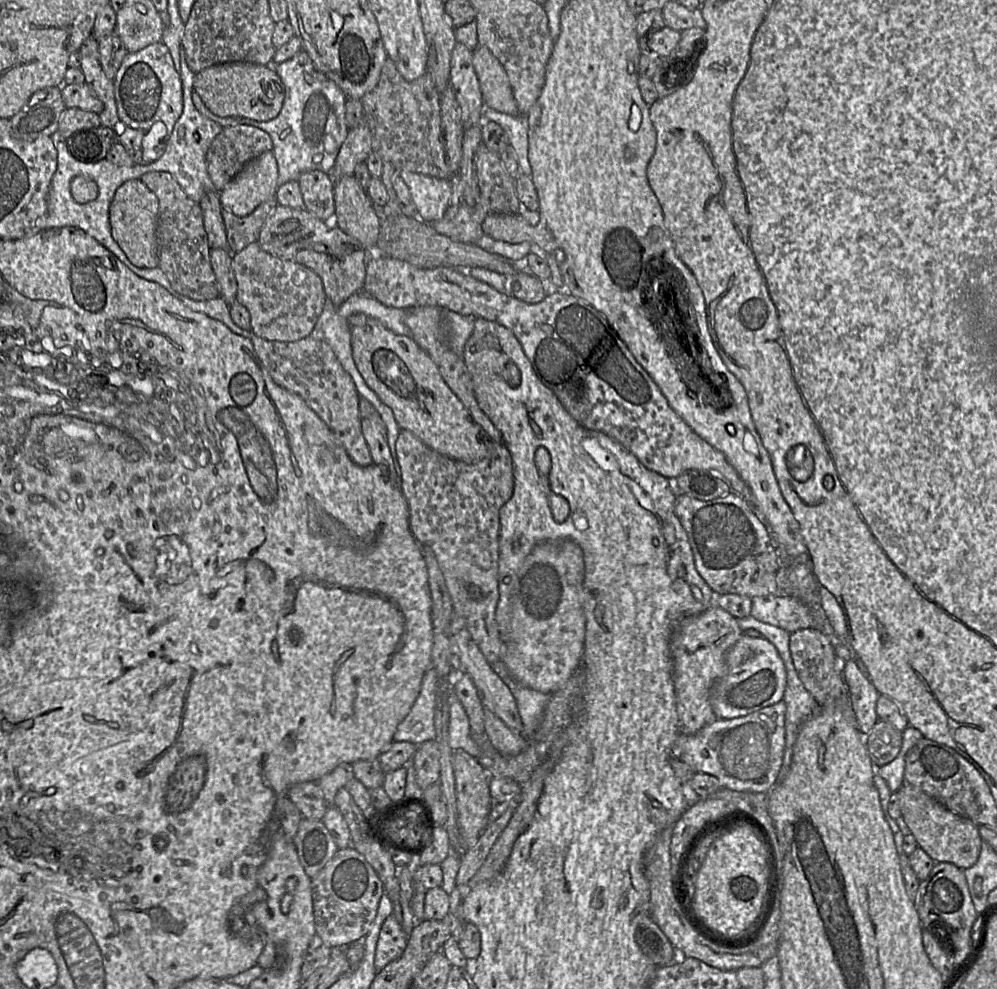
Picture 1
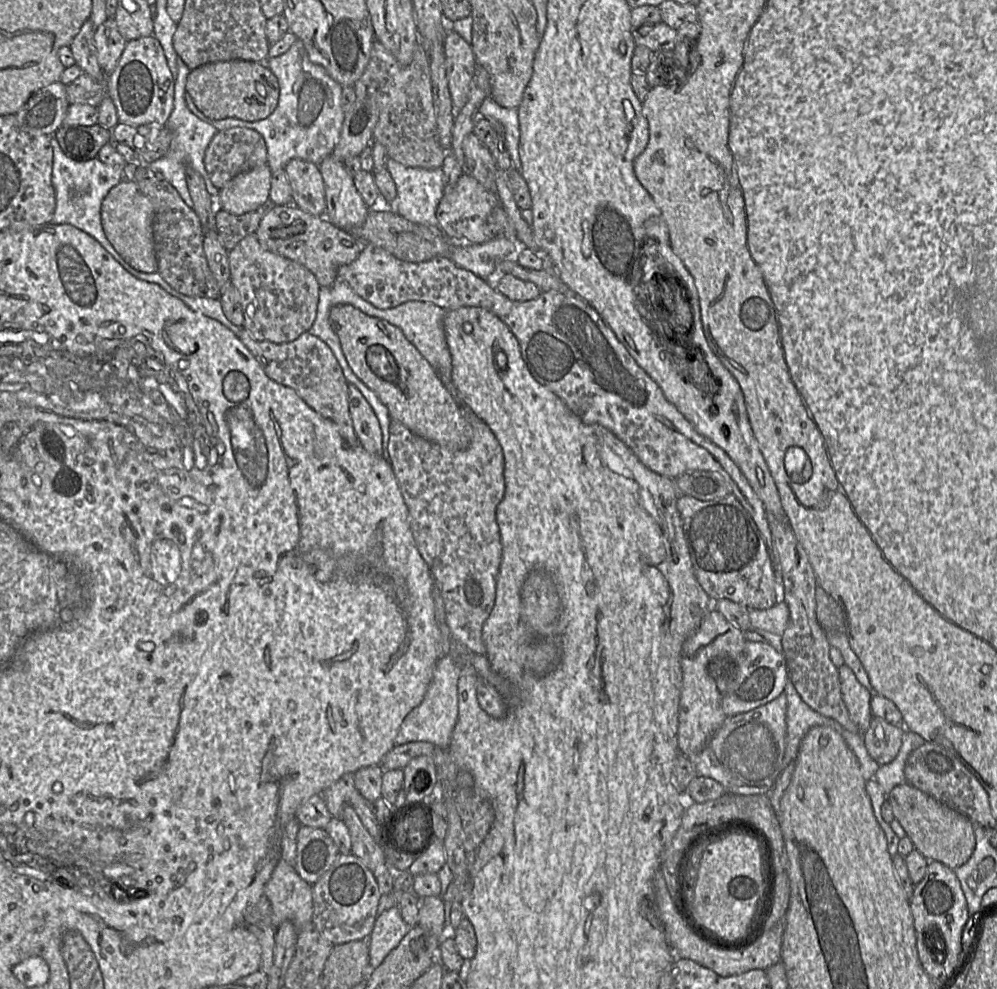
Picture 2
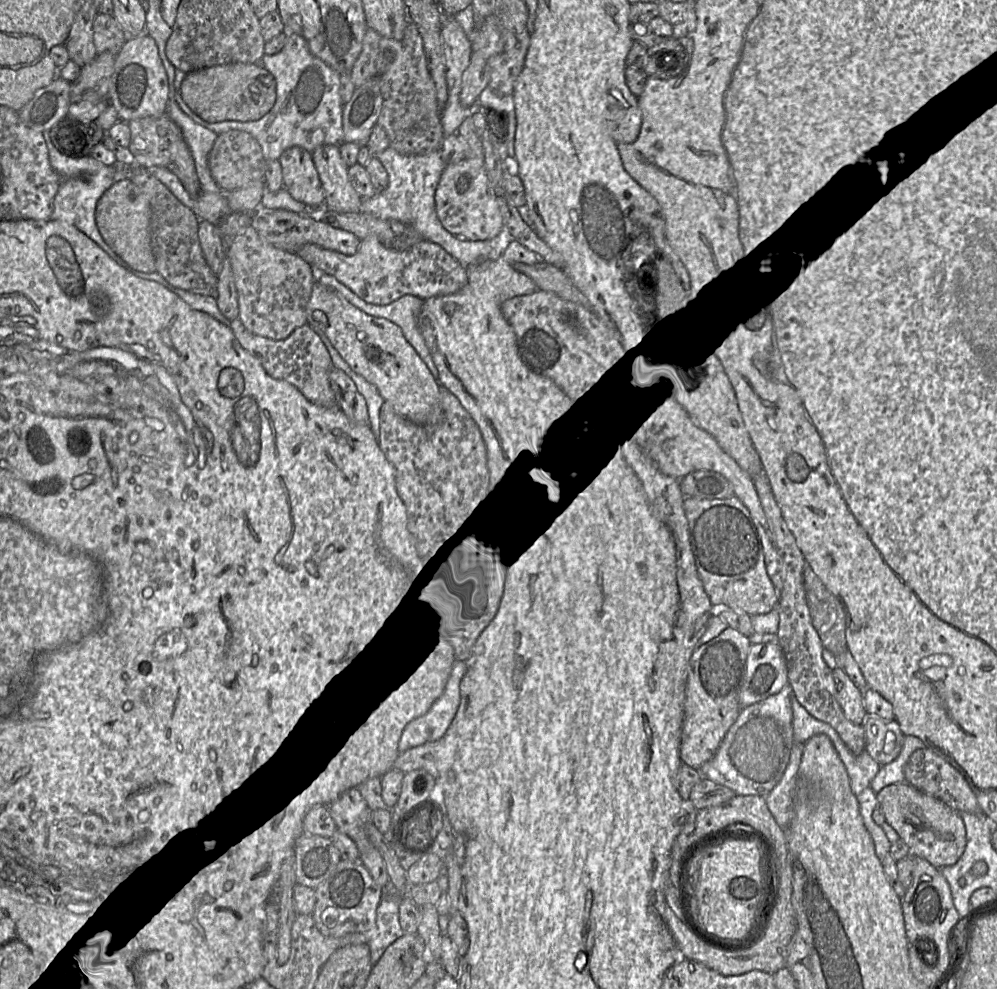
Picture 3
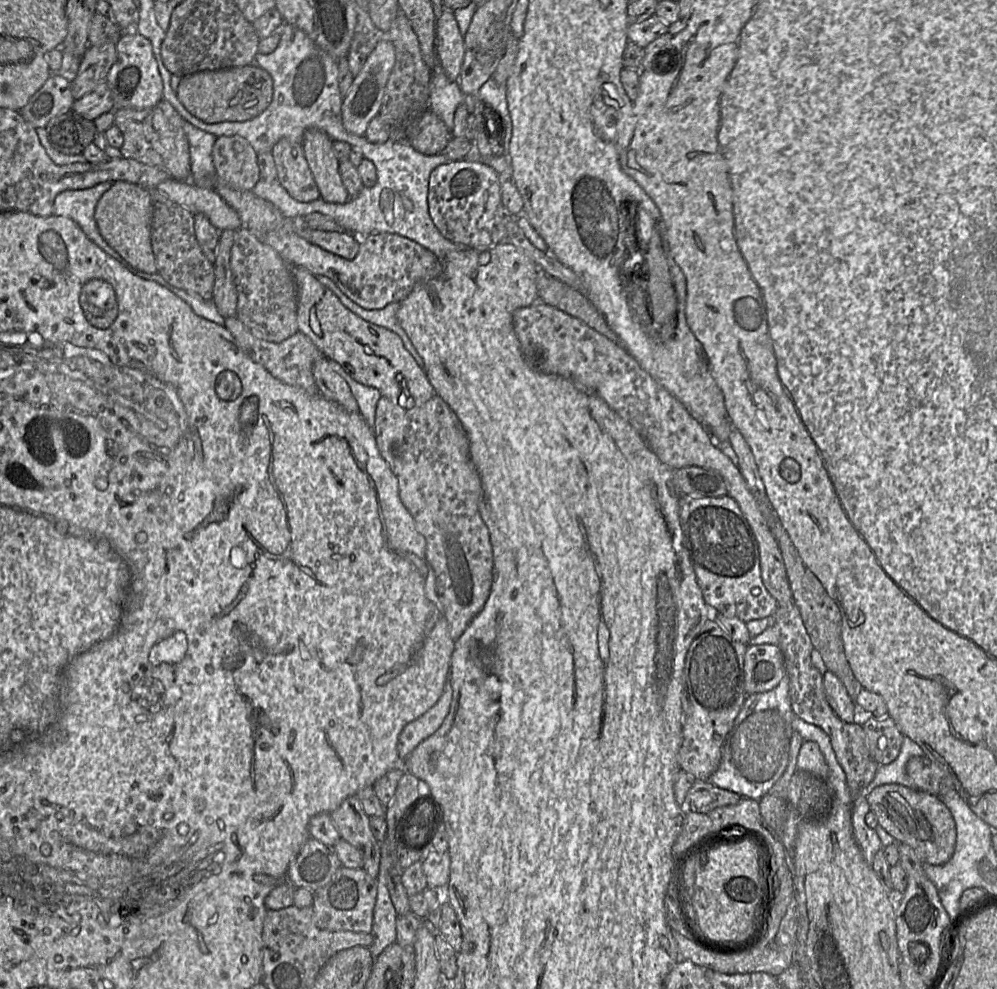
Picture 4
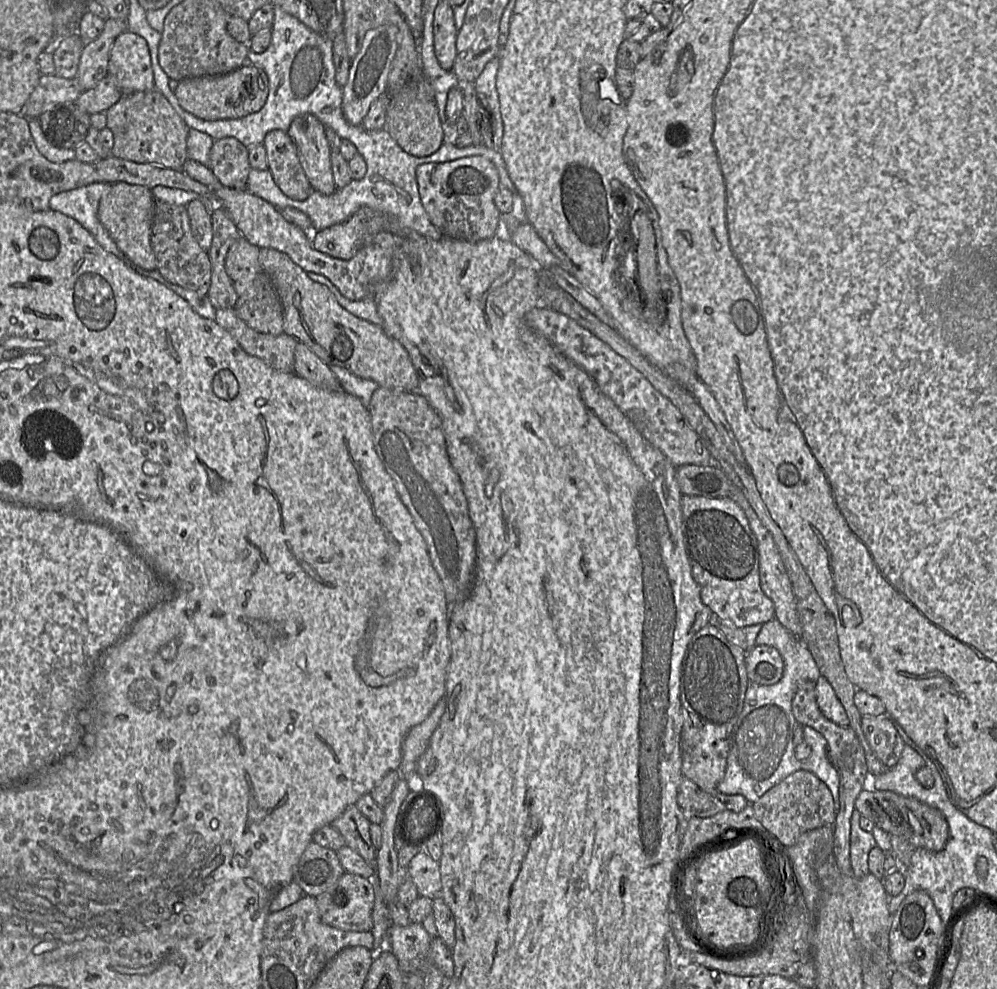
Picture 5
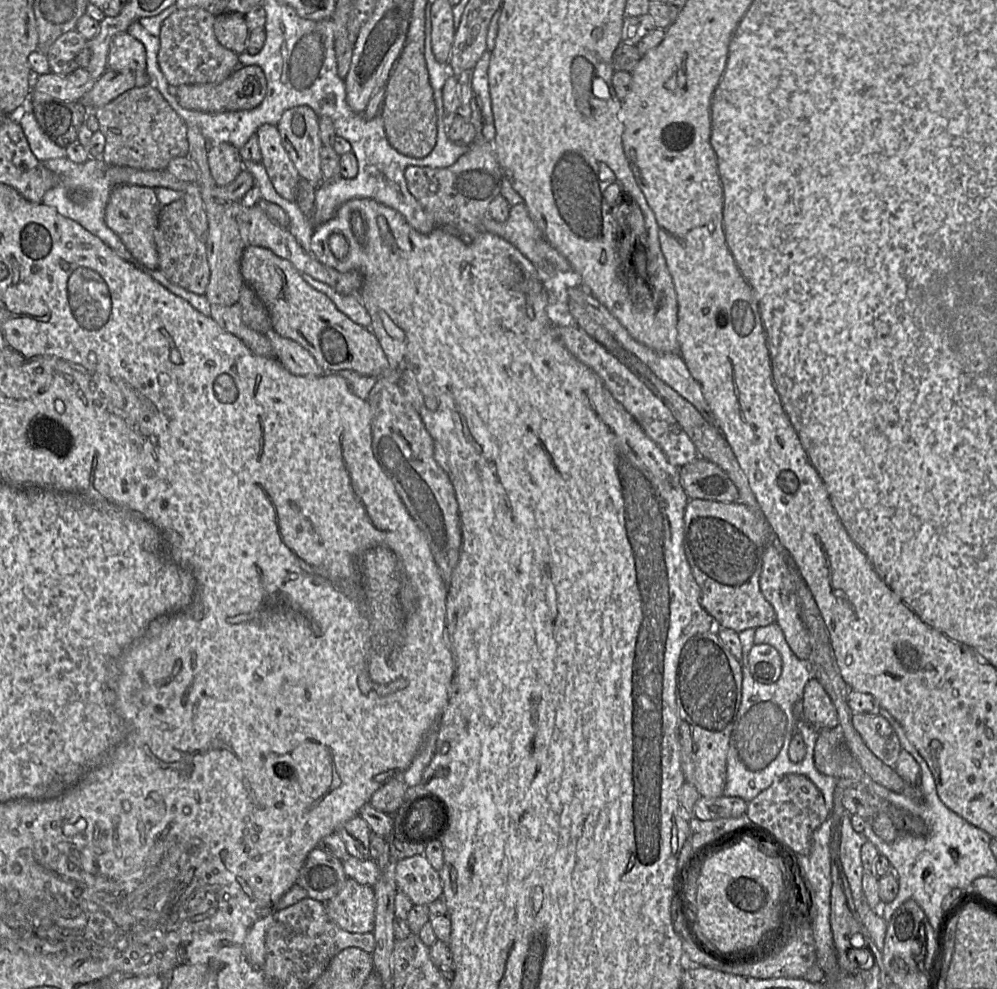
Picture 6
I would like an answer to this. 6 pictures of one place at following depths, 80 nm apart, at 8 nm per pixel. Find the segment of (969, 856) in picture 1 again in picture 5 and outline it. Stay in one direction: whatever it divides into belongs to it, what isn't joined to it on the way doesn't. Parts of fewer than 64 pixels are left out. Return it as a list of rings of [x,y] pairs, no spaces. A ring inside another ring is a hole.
[[[868,785],[858,795],[855,809],[862,816],[870,819],[876,827],[881,828],[889,835],[904,838],[915,848],[938,852],[944,849],[949,838],[948,823],[938,809],[892,791],[879,791]]]

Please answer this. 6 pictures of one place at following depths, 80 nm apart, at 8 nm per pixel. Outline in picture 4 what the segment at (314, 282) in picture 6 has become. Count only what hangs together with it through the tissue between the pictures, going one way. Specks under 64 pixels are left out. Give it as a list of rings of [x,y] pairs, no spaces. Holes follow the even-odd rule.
[[[315,275],[316,279],[330,289],[341,301],[341,303],[352,311],[354,314],[378,326],[382,326],[392,332],[395,332],[402,339],[406,349],[412,354],[417,364],[423,367],[423,360],[415,350],[410,339],[407,337],[405,331],[401,328],[397,320],[397,311],[400,308],[400,302],[393,302],[382,309],[369,310],[362,308],[351,299],[349,299],[337,285],[328,277],[323,275]]]

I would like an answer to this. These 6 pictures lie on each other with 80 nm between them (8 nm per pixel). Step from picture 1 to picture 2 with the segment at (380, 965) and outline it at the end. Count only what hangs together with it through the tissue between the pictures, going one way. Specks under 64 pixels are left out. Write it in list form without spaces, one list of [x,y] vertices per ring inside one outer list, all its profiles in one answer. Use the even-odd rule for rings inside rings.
[[[393,906],[377,916],[373,929],[366,939],[371,969],[377,968],[383,962],[409,929],[401,917],[398,906]]]

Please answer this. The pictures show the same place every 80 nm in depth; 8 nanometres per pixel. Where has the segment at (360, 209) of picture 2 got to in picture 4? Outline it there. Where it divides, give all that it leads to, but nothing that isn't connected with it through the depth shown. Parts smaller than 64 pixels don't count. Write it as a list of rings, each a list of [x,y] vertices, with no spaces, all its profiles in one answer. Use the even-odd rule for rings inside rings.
[[[310,128],[305,131],[301,145],[321,198],[330,203],[349,201],[351,196],[339,173],[333,140],[324,131]]]

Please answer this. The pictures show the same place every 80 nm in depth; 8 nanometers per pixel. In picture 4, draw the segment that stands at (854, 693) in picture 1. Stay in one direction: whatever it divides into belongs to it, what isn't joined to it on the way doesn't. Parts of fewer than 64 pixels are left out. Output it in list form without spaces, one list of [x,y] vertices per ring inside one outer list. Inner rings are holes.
[[[830,671],[823,674],[823,685],[826,699],[834,713],[846,723],[859,719],[859,710],[850,698],[843,683]]]

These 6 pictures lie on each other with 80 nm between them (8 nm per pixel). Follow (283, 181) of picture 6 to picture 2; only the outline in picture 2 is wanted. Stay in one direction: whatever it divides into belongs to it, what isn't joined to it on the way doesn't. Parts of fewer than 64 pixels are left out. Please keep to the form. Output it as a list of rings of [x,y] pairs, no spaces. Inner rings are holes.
[[[299,158],[291,159],[284,167],[292,190],[293,204],[315,216],[324,216],[325,188],[319,167]]]

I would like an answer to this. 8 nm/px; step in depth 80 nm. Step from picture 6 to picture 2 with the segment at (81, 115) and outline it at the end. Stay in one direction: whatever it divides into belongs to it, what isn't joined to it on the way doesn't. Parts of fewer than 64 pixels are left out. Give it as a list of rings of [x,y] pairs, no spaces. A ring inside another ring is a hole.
[[[95,124],[92,126],[61,125],[53,135],[61,150],[77,161],[97,158],[99,150],[110,143],[111,130]]]

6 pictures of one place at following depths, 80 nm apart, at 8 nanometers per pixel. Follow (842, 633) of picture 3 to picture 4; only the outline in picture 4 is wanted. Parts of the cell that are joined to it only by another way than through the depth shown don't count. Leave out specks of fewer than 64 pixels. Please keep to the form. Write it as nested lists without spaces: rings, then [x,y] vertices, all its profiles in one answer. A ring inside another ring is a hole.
[[[757,503],[764,516],[767,526],[776,539],[788,577],[790,589],[792,591],[792,602],[798,607],[805,629],[810,637],[813,648],[819,652],[827,671],[835,674],[845,686],[848,695],[856,701],[857,696],[863,689],[861,684],[854,677],[844,652],[842,641],[842,618],[841,613],[835,602],[828,595],[821,582],[805,566],[788,534],[783,528],[778,516],[773,508],[767,504]]]

